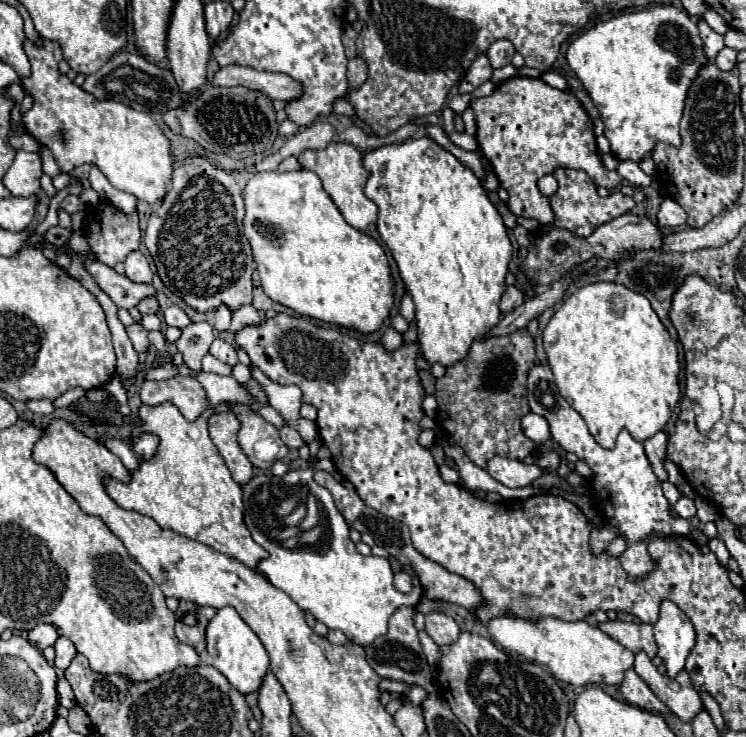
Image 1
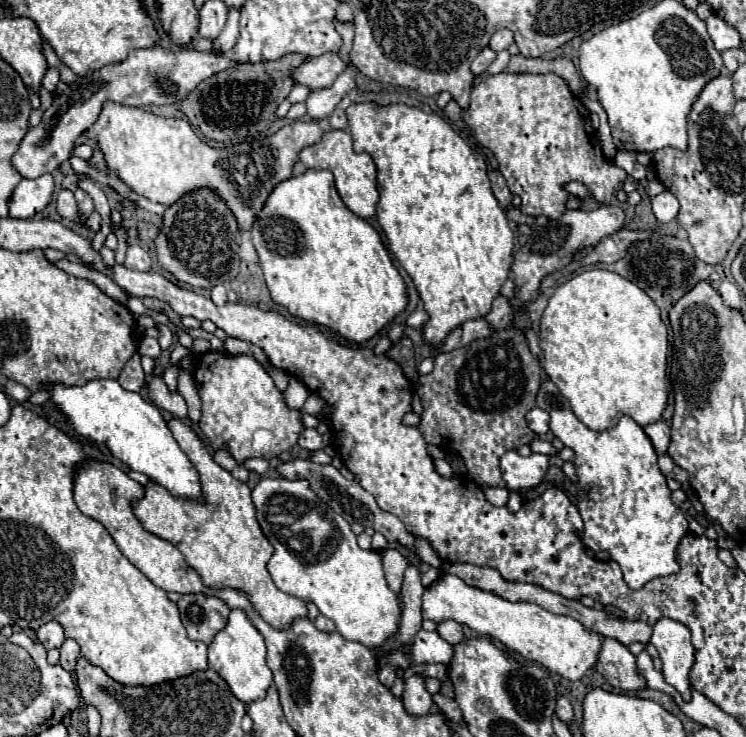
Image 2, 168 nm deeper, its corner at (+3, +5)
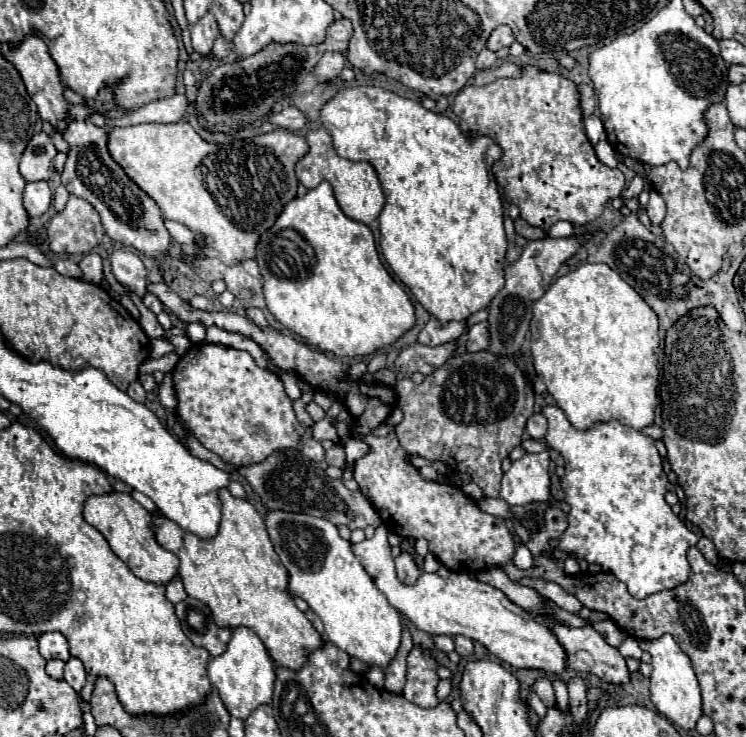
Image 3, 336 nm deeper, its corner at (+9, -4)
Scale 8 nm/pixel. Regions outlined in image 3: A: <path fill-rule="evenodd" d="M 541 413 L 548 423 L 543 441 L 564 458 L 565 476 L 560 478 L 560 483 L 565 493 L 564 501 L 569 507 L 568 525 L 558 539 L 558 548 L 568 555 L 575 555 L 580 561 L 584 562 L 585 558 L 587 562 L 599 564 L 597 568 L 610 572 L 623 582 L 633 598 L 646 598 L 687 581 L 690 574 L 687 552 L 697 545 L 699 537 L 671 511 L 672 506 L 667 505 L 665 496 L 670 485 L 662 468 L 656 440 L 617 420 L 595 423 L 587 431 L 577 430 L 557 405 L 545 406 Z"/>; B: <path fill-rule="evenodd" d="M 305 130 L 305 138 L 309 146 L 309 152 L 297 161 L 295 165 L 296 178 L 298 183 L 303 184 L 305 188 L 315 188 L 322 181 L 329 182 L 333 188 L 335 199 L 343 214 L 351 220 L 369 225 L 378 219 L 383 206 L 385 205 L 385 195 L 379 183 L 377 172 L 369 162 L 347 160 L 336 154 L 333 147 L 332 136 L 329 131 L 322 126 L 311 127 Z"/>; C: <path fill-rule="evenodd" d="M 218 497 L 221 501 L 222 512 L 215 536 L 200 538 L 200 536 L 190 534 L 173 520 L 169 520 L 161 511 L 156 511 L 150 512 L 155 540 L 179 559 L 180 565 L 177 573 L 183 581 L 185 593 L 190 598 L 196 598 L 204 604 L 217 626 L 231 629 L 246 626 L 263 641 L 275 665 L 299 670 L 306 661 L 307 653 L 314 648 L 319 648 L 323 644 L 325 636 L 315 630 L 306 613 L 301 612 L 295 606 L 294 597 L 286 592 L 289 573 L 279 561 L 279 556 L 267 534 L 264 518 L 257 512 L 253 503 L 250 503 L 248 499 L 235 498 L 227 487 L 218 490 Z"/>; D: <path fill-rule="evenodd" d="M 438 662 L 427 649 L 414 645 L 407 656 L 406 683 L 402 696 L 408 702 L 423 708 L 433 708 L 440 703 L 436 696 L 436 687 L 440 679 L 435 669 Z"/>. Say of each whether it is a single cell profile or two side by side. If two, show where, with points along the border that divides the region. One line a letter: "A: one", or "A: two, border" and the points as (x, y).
A: one
B: one
C: one
D: one

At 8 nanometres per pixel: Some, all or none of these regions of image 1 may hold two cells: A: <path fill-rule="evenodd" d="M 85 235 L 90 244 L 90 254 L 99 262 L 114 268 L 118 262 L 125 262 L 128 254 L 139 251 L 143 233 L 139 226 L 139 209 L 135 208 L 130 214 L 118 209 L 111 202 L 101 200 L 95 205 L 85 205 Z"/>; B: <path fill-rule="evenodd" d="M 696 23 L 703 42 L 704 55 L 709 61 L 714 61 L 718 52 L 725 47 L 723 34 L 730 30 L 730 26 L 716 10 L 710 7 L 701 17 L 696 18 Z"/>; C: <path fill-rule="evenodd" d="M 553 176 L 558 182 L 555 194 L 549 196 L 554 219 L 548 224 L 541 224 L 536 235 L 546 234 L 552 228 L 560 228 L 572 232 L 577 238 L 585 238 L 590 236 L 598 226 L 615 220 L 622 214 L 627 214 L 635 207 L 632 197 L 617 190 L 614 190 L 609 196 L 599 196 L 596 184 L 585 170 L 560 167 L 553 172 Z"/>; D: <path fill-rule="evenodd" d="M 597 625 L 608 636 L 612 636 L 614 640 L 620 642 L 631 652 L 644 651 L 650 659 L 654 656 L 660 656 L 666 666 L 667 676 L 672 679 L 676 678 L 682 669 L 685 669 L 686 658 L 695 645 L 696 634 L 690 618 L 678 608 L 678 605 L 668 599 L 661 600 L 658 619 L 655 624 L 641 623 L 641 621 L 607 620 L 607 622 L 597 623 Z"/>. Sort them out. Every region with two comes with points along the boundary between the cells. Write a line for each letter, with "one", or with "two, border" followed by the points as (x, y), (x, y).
A: one
B: two, border (701, 16), (711, 27), (722, 36)
C: one
D: two, border (653, 624), (652, 632), (657, 655)

